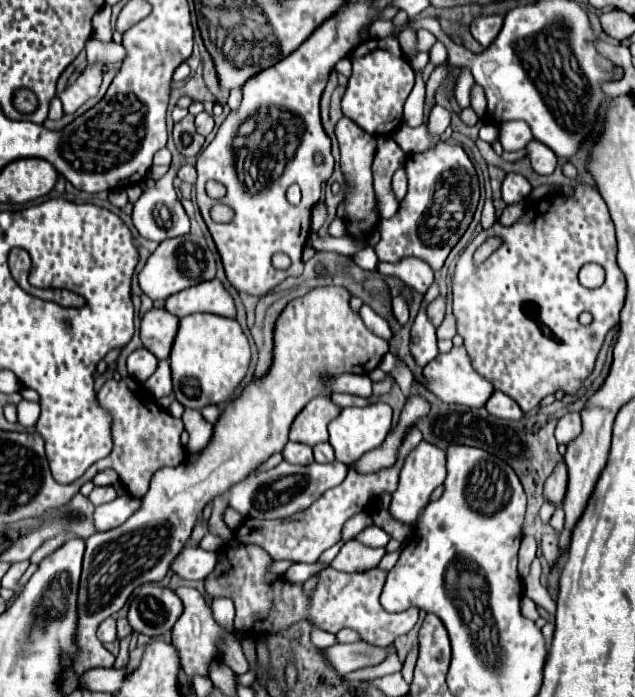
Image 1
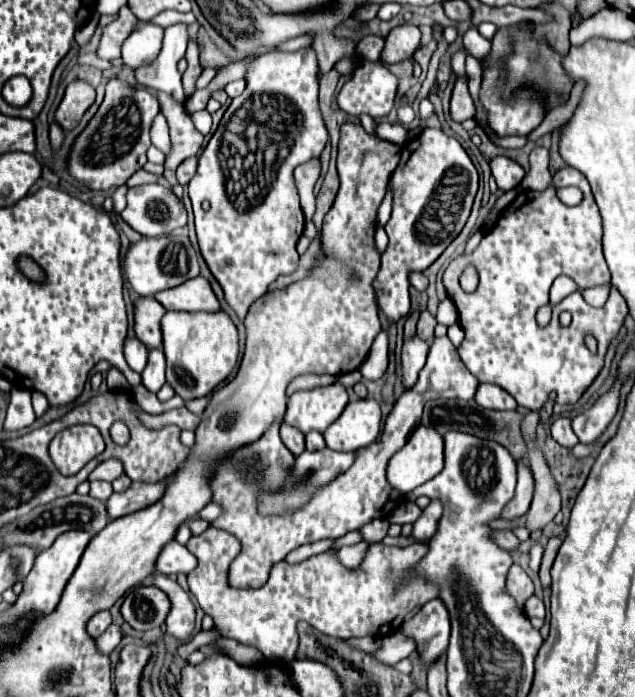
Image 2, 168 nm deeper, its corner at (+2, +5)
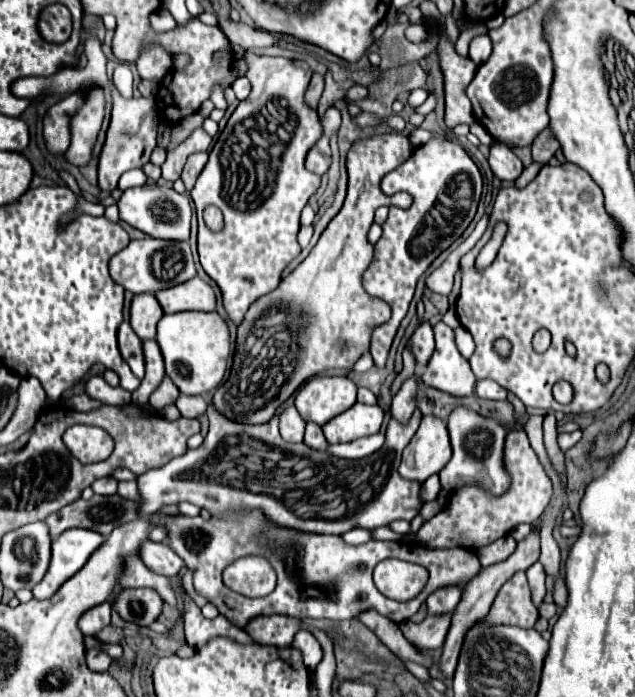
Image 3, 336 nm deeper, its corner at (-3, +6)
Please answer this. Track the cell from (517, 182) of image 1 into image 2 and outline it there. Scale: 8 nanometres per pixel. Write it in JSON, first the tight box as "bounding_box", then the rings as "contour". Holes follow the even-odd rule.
{"bounding_box":[489,156,525,192],"contour":[[[497,156],[489,164],[491,164],[491,172],[493,172],[493,178],[495,178],[497,186],[503,192],[509,192],[509,190],[517,188],[521,184],[523,176],[525,176],[525,170],[507,156]]]}

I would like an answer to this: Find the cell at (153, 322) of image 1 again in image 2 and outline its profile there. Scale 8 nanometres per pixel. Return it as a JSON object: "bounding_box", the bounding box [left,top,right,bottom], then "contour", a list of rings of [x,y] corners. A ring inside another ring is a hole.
{"bounding_box":[135,298,165,348],"contour":[[[139,298],[135,302],[135,334],[147,348],[161,348],[161,318],[165,308],[155,298]]]}

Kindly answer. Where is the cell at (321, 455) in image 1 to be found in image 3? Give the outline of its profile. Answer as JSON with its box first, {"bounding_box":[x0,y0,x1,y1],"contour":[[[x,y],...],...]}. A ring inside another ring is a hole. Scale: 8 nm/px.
{"bounding_box":[304,423,328,449],"contour":[[[306,423],[306,433],[304,433],[304,443],[312,449],[326,449],[328,441],[322,433],[322,427],[318,423]]]}

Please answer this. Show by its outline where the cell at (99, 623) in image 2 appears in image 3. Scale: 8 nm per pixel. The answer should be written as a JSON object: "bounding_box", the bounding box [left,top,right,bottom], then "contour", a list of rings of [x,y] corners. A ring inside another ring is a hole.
{"bounding_box":[78,601,112,635],"contour":[[[104,601],[102,605],[96,605],[96,607],[92,607],[92,609],[88,609],[88,611],[80,617],[80,621],[78,621],[80,631],[86,633],[86,635],[94,635],[94,633],[100,631],[102,627],[110,625],[110,611],[112,611],[112,607],[110,607],[108,601]]]}

